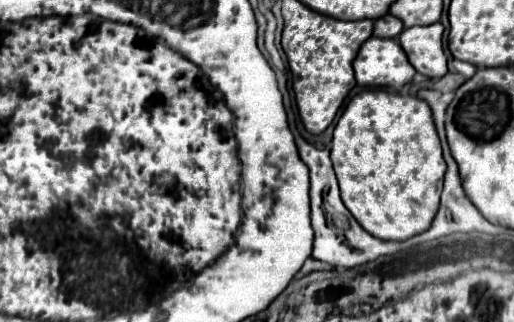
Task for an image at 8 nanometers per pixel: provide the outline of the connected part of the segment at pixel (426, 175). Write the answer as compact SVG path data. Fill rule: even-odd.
M364 90L344 108L332 140L340 196L358 224L380 240L408 240L430 228L442 194L446 162L430 106L418 96Z

